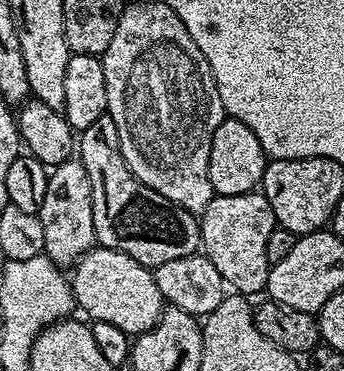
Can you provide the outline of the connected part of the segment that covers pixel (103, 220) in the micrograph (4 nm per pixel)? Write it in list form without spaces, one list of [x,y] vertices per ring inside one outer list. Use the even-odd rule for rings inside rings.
[[[104,115],[98,118],[98,122],[93,122],[91,126],[86,126],[84,132],[79,133],[78,136],[78,159],[80,165],[86,170],[86,174],[90,178],[90,186],[92,187],[92,209],[94,210],[94,234],[96,235],[96,242],[102,248],[117,248],[122,254],[126,254],[130,258],[134,258],[134,262],[143,264],[149,270],[155,270],[158,266],[162,266],[162,262],[170,262],[173,258],[186,258],[187,256],[197,255],[198,249],[201,247],[200,243],[200,222],[193,213],[188,212],[185,208],[178,208],[171,204],[167,198],[162,194],[158,194],[154,190],[150,190],[150,186],[146,186],[139,178],[132,172],[132,164],[130,160],[124,157],[124,152],[120,149],[122,137],[118,126],[109,115]]]

